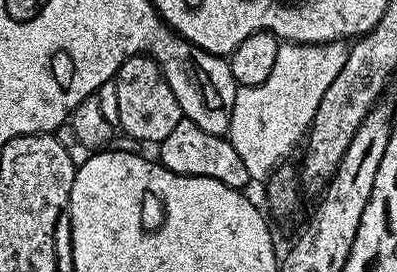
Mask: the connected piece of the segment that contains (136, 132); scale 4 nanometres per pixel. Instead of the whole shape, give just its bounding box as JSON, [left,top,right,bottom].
[113,54,184,146]

